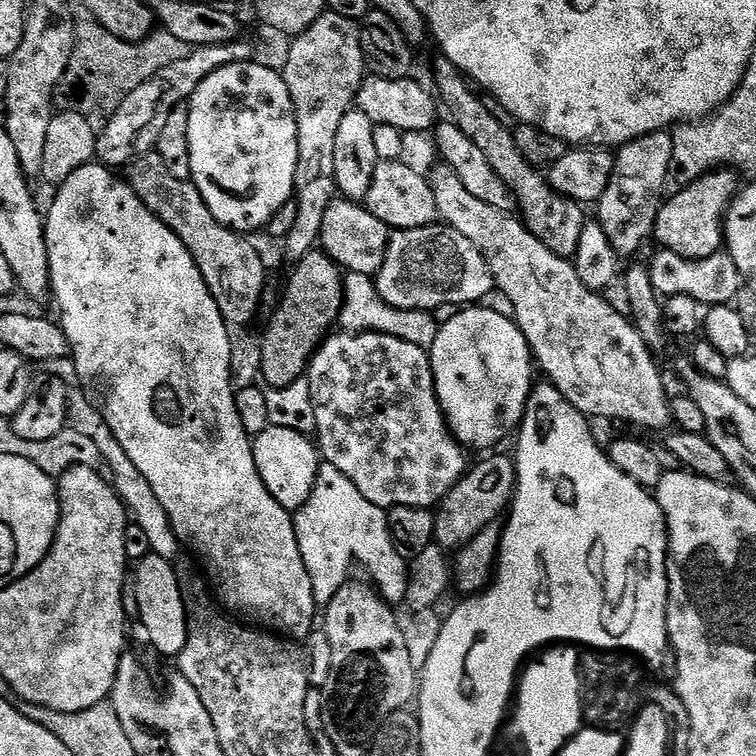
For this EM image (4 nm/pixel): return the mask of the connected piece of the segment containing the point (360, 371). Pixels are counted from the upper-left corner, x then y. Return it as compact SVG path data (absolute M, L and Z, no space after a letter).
M357 332L355 334L339 335L329 335L320 347L312 353L312 358L308 361L308 371L306 373L308 378L308 402L311 419L316 419L317 437L315 436L315 439L318 441L318 450L326 450L326 454L327 452L352 452L352 440L368 440L368 446L380 446L380 480L402 480L402 502L374 502L374 506L385 510L398 506L435 509L443 500L444 495L464 477L465 472L470 467L470 459L468 460L467 456L469 453L465 451L460 441L452 435L445 421L444 413L440 411L440 403L436 400L436 388L432 383L432 364L429 353L423 347L412 345L410 342L403 341L402 338L390 337L384 333Z

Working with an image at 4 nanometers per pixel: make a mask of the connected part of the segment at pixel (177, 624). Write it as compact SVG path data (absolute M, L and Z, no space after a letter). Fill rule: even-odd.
M145 554L136 564L136 577L131 577L130 592L136 595L136 612L140 615L140 624L148 635L148 640L164 656L179 657L182 646L186 644L188 637L188 617L184 615L184 603L182 594L178 590L178 580L173 565L162 557L153 554Z

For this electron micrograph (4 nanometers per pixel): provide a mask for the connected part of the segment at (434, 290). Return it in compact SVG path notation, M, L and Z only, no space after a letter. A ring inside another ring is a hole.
M431 224L418 229L396 230L389 235L384 262L374 278L376 289L386 303L398 309L432 310L434 306L466 306L479 303L494 290L492 272L483 254L468 238L445 224Z

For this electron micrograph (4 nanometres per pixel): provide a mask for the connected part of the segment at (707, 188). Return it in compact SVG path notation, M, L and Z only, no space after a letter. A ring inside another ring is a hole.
M717 170L708 172L705 176L685 183L681 192L661 203L656 213L654 240L666 252L673 252L687 260L701 260L710 258L721 251L724 237L724 213L738 191L737 173L732 170ZM669 199L669 200L668 200Z

